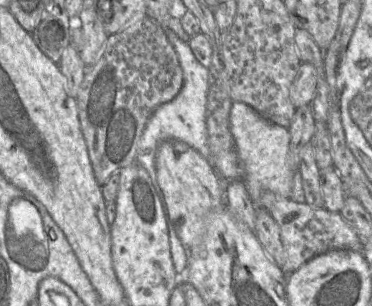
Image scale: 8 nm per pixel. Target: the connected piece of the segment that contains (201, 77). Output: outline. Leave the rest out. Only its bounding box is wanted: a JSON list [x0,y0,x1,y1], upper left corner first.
[135,21,211,276]

